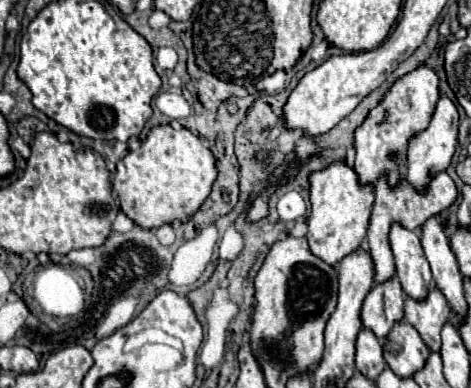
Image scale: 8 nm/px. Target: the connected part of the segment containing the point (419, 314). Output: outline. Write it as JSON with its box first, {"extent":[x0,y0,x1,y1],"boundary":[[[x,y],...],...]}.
{"extent":[404,290,450,352],"boundary":[[[430,290],[426,302],[414,302],[406,298],[404,320],[418,330],[430,352],[440,352],[440,332],[446,322],[450,322],[450,310],[446,310],[446,298],[438,290]]]}

